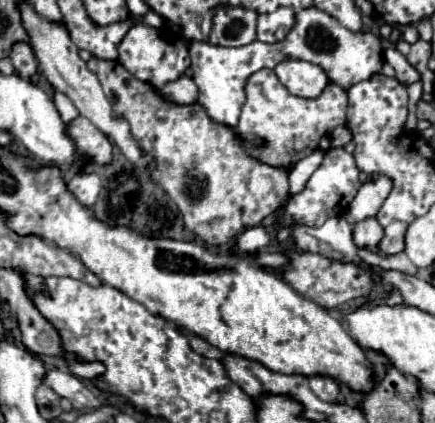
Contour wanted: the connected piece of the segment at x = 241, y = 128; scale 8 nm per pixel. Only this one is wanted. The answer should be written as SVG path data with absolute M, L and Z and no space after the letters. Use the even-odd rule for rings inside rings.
M262 69L250 75L250 79L246 81L246 103L240 113L240 123L234 127L234 131L246 139L260 137L266 141L264 147L252 147L246 149L246 153L272 167L290 169L300 159L318 149L320 137L330 135L338 125L346 123L346 105L348 95L336 83L328 83L324 93L316 99L302 99L290 95L272 69Z

